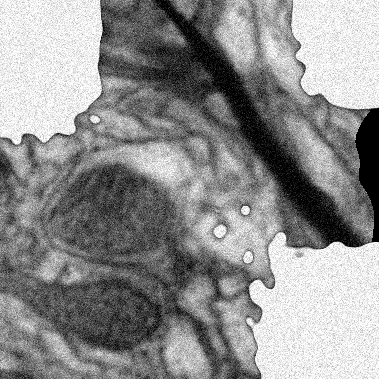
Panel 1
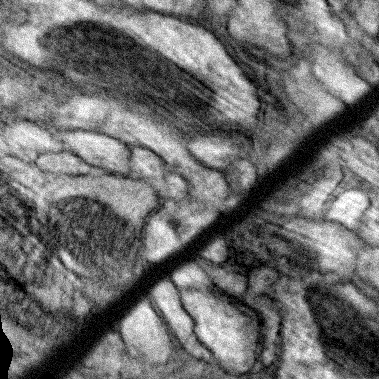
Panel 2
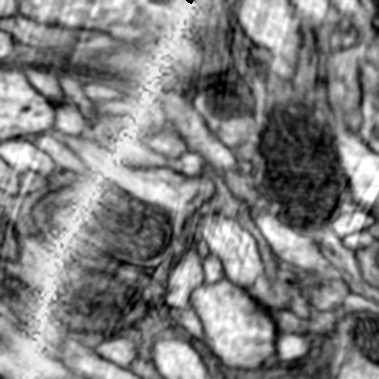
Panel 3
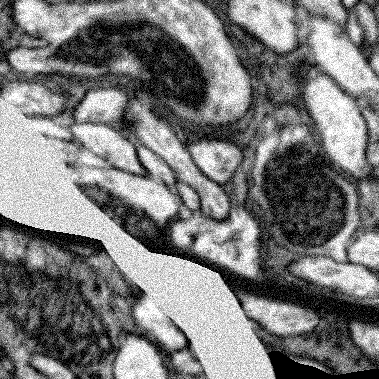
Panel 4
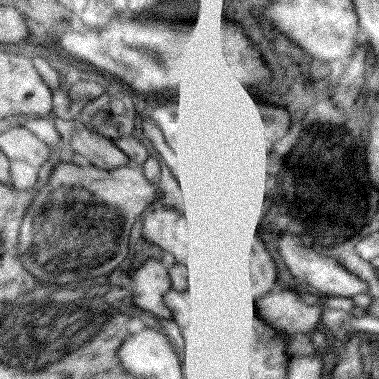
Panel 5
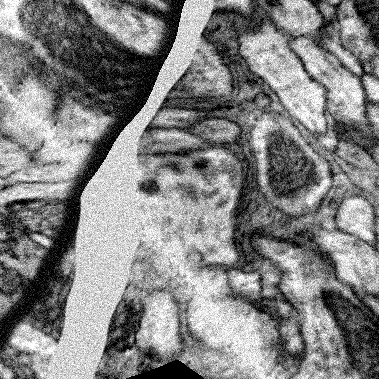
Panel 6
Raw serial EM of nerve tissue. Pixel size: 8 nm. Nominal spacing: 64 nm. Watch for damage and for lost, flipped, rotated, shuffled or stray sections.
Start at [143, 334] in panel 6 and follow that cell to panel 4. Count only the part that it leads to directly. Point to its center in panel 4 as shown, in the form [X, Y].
[138, 372]

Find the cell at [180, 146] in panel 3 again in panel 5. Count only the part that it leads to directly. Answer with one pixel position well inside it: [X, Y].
[137, 153]

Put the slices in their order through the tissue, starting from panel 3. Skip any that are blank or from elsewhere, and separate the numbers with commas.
3, 5, 1, 4, 2, 6

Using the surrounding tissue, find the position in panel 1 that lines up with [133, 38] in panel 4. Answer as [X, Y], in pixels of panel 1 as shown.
[136, 47]

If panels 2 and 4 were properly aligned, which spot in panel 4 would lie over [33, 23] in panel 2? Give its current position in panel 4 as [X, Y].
[43, 46]

